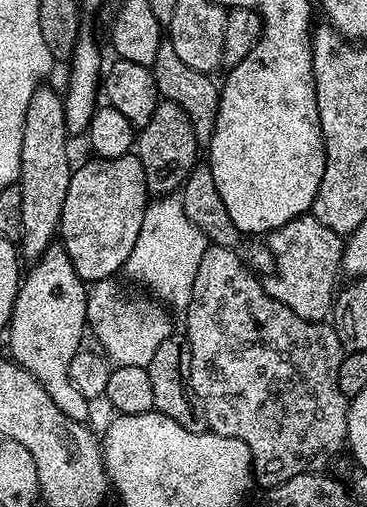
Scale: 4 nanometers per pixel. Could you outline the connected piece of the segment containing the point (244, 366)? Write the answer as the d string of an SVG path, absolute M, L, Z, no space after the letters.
M208 244L205 255L201 255L201 267L197 267L197 276L193 283L191 301L183 313L187 327L185 336L190 344L190 385L203 405L203 414L207 420L208 430L217 435L225 435L229 439L241 439L241 443L245 443L245 447L249 447L251 452L251 468L254 480L267 485L266 487L274 487L285 483L289 479L293 479L297 475L326 470L326 465L342 449L344 452L347 445L349 397L348 394L343 394L343 389L339 386L339 368L343 365L345 350L330 324L323 321L306 321L301 319L301 315L293 315L293 311L289 311L289 307L285 307L285 303L273 299L273 295L267 293L266 284L262 280L258 281L243 266L242 259L233 250L227 248L226 244Z

